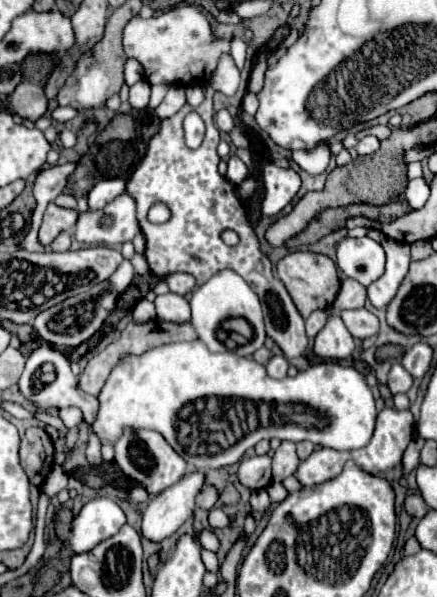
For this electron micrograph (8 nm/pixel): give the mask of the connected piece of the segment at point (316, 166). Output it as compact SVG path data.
M319 145L313 151L293 151L291 153L291 161L295 161L303 171L311 175L323 173L329 165L329 159L331 159L331 153L327 145Z

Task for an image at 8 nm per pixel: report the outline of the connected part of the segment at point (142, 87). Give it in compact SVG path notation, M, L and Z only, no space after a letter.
M137 81L133 87L133 109L145 109L149 103L149 85L145 81Z

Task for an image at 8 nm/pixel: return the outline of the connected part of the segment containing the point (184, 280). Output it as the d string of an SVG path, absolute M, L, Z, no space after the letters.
M169 273L163 279L171 287L171 291L175 291L179 295L187 295L195 287L195 277L189 273Z

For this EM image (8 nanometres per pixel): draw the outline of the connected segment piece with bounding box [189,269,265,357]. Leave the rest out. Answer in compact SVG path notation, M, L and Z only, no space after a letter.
M223 269L219 273L215 273L207 283L199 285L197 289L191 291L191 297L189 297L189 305L191 305L191 323L199 335L199 339L211 349L211 351L227 351L225 345L215 337L215 331L217 331L217 325L229 317L245 317L251 325L253 325L253 331L255 331L255 337L243 345L243 347L237 347L235 353L241 355L241 357L251 357L259 347L263 347L263 341L265 341L265 327L263 327L263 315L261 315L261 307L259 307L259 299L255 295L255 291L245 283L245 279L231 271L231 269Z

